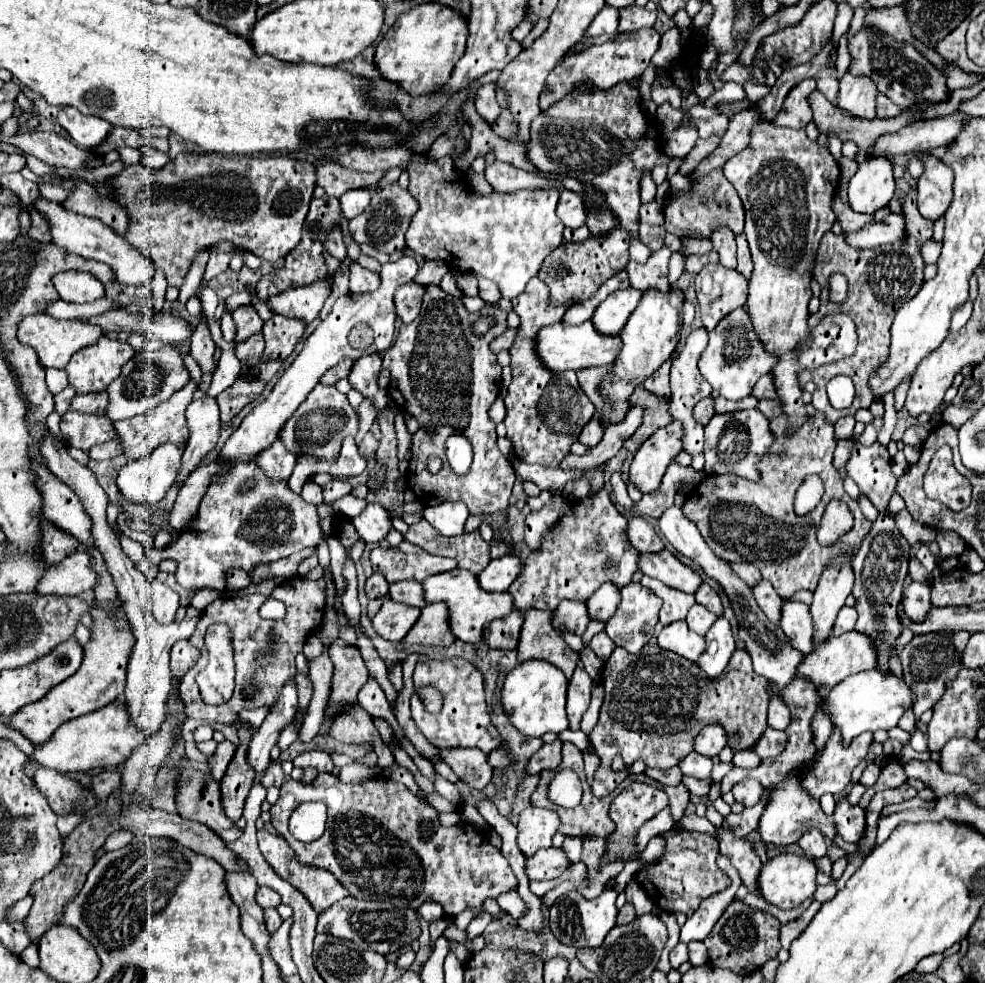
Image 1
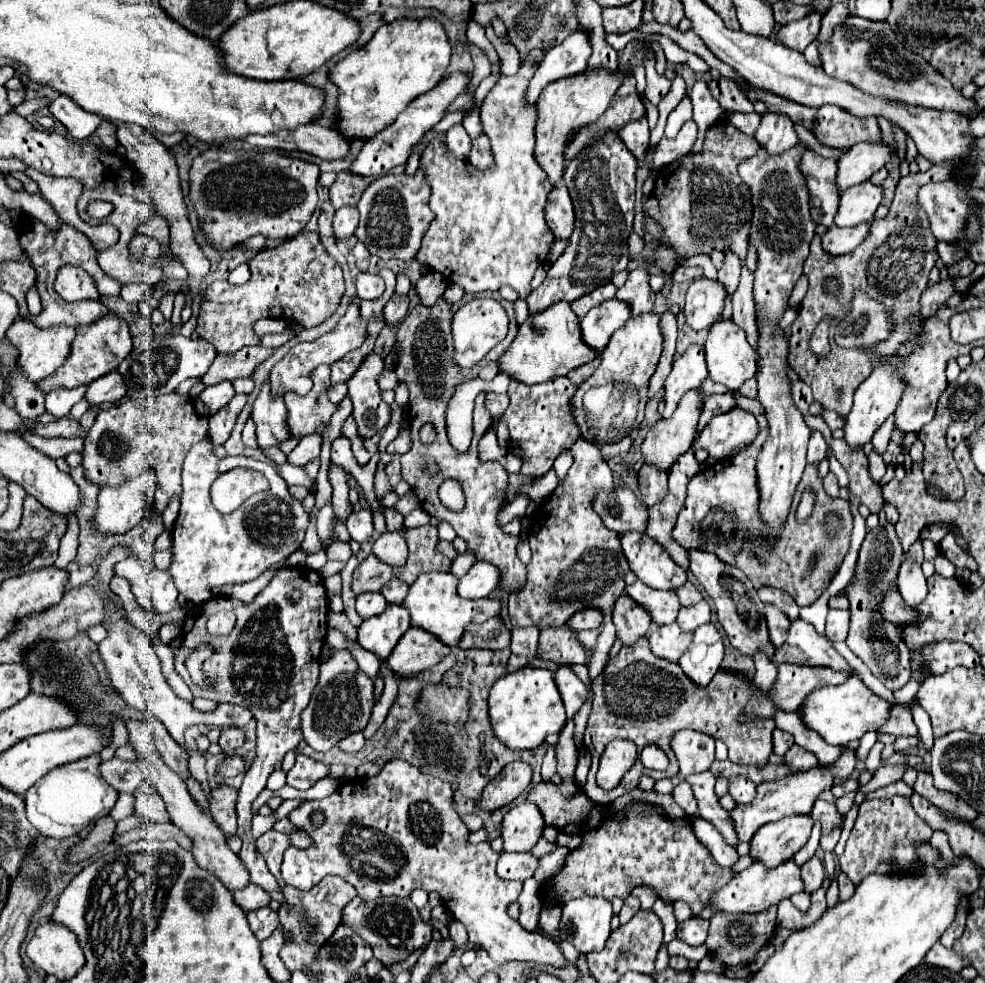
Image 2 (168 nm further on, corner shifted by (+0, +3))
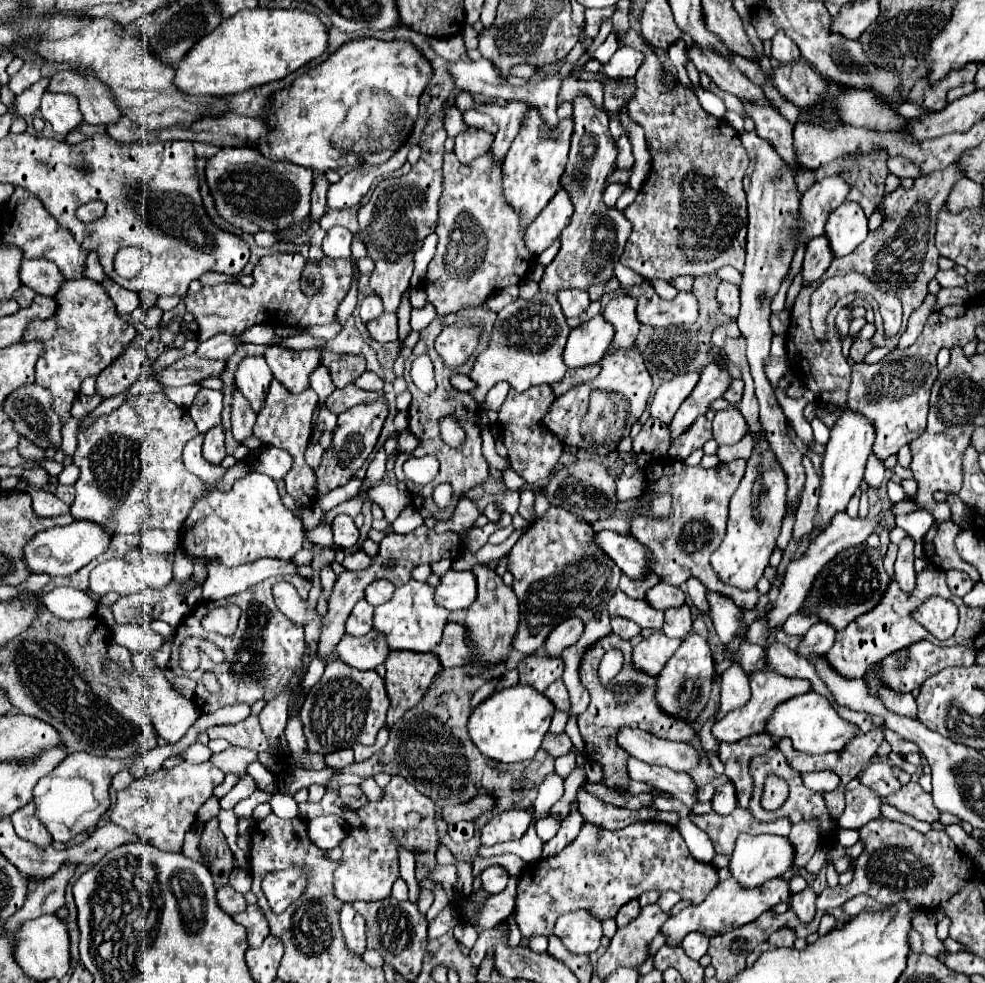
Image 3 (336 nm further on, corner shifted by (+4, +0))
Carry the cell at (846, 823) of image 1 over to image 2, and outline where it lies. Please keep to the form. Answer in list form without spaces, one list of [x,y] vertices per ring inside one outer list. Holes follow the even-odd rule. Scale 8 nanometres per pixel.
[[[818,799],[810,811],[810,817],[820,821],[822,825],[822,835],[828,835],[834,827],[838,827],[842,823],[842,817],[840,813],[836,811],[836,805],[834,803],[826,803],[822,799]]]

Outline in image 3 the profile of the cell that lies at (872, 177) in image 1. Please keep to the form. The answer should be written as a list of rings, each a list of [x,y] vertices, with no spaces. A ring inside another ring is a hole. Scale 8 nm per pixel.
[[[844,202],[838,206],[826,222],[826,236],[836,256],[846,256],[856,250],[868,236],[868,218],[856,202]]]

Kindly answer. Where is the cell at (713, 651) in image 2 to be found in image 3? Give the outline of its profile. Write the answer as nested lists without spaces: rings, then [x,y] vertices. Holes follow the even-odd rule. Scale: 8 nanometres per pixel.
[[[688,634],[682,640],[680,648],[670,658],[670,662],[658,674],[658,684],[656,684],[658,686],[658,692],[656,692],[658,704],[662,706],[662,710],[666,710],[672,716],[696,720],[708,702],[712,674],[714,674],[714,658],[712,658],[708,640],[702,638],[700,634]]]

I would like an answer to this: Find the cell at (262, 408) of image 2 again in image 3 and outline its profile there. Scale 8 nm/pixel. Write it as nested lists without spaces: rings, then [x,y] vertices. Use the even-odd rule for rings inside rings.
[[[246,358],[240,362],[236,372],[236,386],[250,402],[254,412],[262,410],[262,402],[266,400],[266,390],[270,388],[272,378],[274,376],[270,374],[264,358]]]

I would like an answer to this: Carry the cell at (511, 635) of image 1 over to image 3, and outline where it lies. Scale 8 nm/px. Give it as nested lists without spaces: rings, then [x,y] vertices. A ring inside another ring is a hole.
[[[448,622],[442,642],[432,652],[438,656],[444,668],[466,664],[466,654],[470,654],[470,650],[466,650],[466,626]]]

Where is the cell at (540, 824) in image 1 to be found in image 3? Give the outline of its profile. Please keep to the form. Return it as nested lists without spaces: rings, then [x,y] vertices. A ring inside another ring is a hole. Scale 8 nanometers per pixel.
[[[508,810],[498,816],[494,816],[484,828],[482,828],[482,844],[494,846],[498,842],[508,840],[520,840],[524,832],[528,830],[532,818],[526,810]]]

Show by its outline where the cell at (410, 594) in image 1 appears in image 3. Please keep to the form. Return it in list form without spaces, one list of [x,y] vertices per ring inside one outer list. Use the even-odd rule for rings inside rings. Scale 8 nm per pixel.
[[[374,580],[368,588],[366,588],[366,600],[372,604],[372,606],[380,606],[382,602],[388,602],[394,594],[396,586],[388,580]]]

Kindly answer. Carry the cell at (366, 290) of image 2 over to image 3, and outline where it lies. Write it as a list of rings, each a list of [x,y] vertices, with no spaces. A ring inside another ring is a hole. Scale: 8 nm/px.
[[[370,294],[360,302],[360,318],[364,322],[368,322],[370,318],[376,318],[378,314],[382,314],[382,298],[378,298],[378,294]]]

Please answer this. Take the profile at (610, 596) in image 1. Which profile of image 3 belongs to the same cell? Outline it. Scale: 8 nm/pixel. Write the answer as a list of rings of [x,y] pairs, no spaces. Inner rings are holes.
[[[568,618],[566,622],[558,624],[550,632],[550,638],[546,640],[546,654],[560,656],[564,648],[578,642],[578,638],[582,636],[582,630],[584,630],[584,622],[580,618]]]

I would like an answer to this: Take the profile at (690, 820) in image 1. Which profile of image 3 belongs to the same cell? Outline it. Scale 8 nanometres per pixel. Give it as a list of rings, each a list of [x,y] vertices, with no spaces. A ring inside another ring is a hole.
[[[690,932],[684,940],[682,940],[682,948],[684,952],[694,958],[694,960],[700,960],[706,950],[708,950],[708,938],[706,934],[698,934],[698,932]]]

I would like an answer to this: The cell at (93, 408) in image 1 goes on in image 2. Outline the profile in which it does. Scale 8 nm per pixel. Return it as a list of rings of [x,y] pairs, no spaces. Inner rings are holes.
[[[110,371],[108,375],[104,375],[102,379],[96,379],[94,383],[88,385],[88,393],[86,399],[90,401],[90,405],[98,405],[98,403],[116,403],[126,395],[126,383],[120,375],[120,371]]]

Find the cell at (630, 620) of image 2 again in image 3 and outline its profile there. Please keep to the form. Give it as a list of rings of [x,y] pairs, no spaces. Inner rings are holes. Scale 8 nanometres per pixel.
[[[612,618],[610,626],[612,626],[612,632],[618,634],[622,640],[630,640],[630,638],[638,636],[640,630],[642,630],[636,622],[630,622],[626,618]]]

